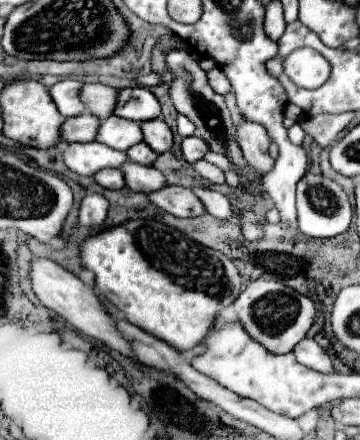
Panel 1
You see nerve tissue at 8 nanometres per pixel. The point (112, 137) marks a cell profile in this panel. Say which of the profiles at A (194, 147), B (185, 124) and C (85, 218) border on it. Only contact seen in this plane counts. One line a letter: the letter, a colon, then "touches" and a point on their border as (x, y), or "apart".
A: apart
B: apart
C: apart

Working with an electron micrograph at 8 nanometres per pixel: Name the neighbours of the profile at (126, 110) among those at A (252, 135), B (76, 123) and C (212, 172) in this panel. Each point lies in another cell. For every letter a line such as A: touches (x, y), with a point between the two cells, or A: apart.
A: apart
B: apart
C: apart

